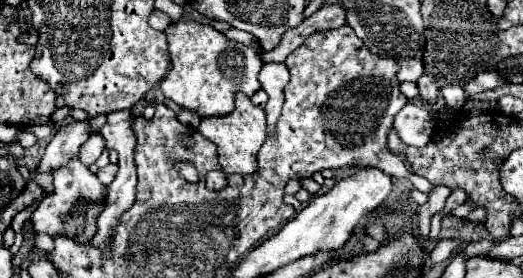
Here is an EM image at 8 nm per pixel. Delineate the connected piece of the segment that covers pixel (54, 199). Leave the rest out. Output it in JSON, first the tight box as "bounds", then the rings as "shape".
{"bounds":[31,158,105,238],"shape":[[[71,158],[67,164],[57,168],[53,172],[53,178],[55,178],[55,192],[43,196],[39,208],[31,214],[31,222],[35,226],[35,232],[45,232],[49,236],[67,236],[69,238],[69,236],[75,236],[75,230],[83,224],[83,216],[73,218],[69,222],[63,222],[61,214],[71,210],[79,198],[85,198],[89,204],[99,202],[105,194],[105,186],[99,182],[99,178],[95,174],[89,172],[89,168],[85,164],[79,162],[79,158]]]}

